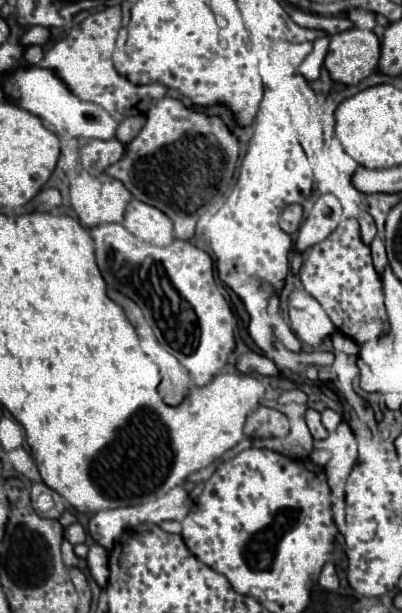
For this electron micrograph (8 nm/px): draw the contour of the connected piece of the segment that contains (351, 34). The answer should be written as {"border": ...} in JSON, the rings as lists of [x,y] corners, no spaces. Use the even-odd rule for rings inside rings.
{"border":[[[351,27],[331,35],[325,69],[331,73],[333,81],[355,85],[375,71],[379,55],[381,39],[373,31]]]}

